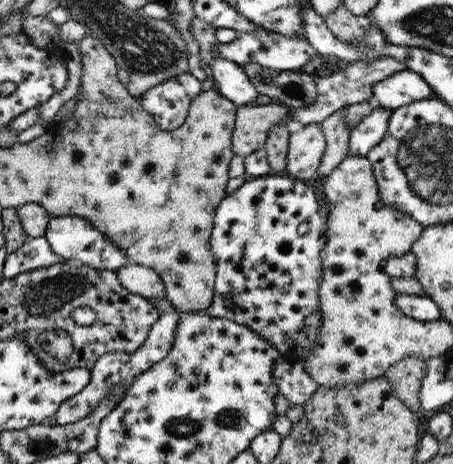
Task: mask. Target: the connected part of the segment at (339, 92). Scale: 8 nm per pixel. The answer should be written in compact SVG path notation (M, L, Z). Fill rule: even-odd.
M386 56L379 60L358 60L351 62L339 72L334 72L331 76L316 76L316 97L315 102L290 111L289 117L305 125L320 124L321 121L345 106L354 105L362 102L368 102L368 99L374 95L374 87L379 81L390 77L392 73L406 70L406 64L400 63L393 57Z

